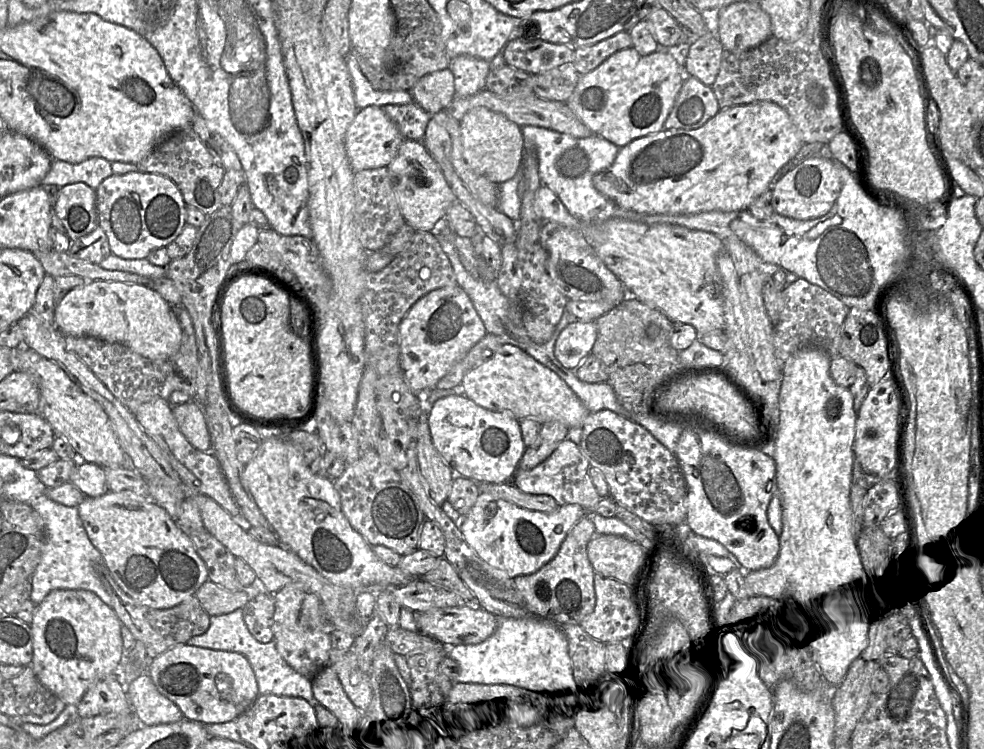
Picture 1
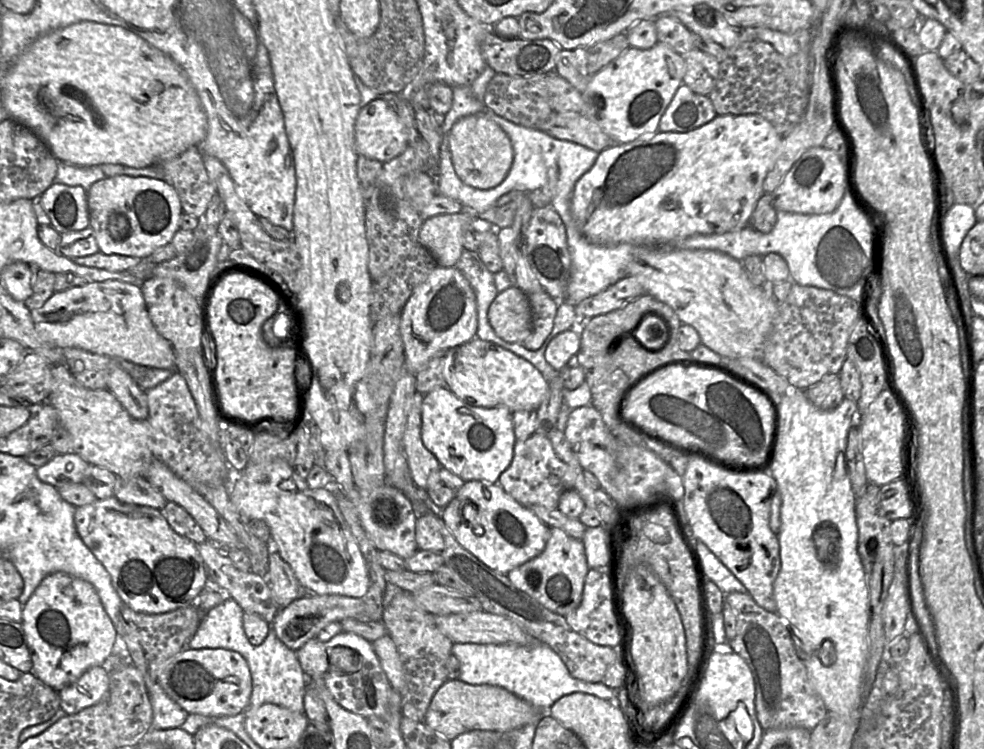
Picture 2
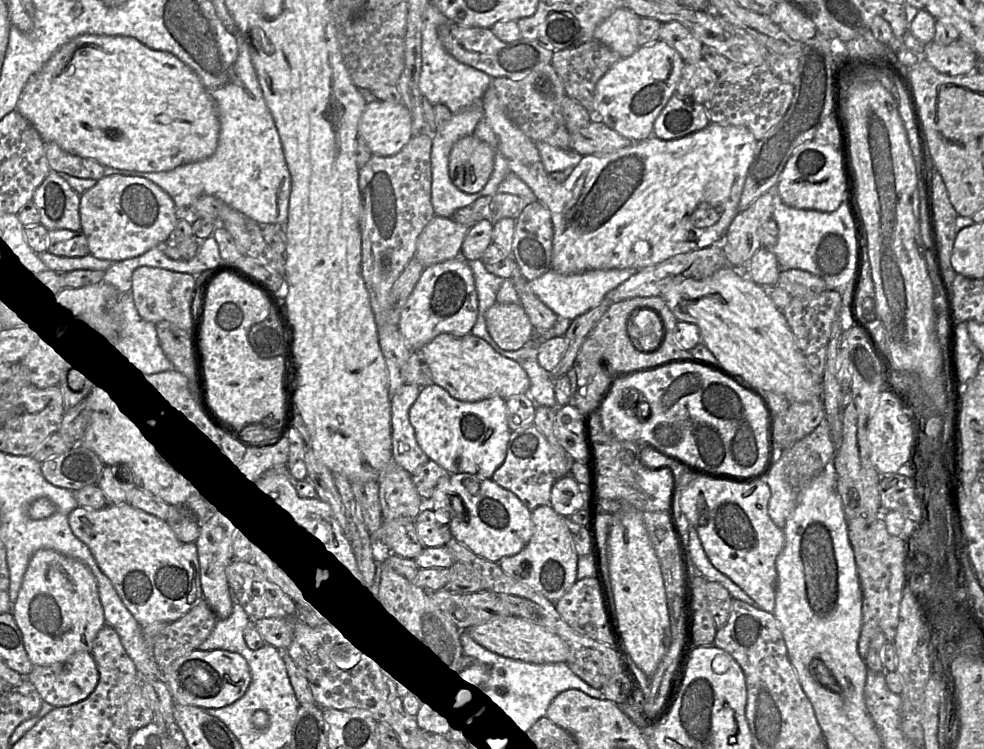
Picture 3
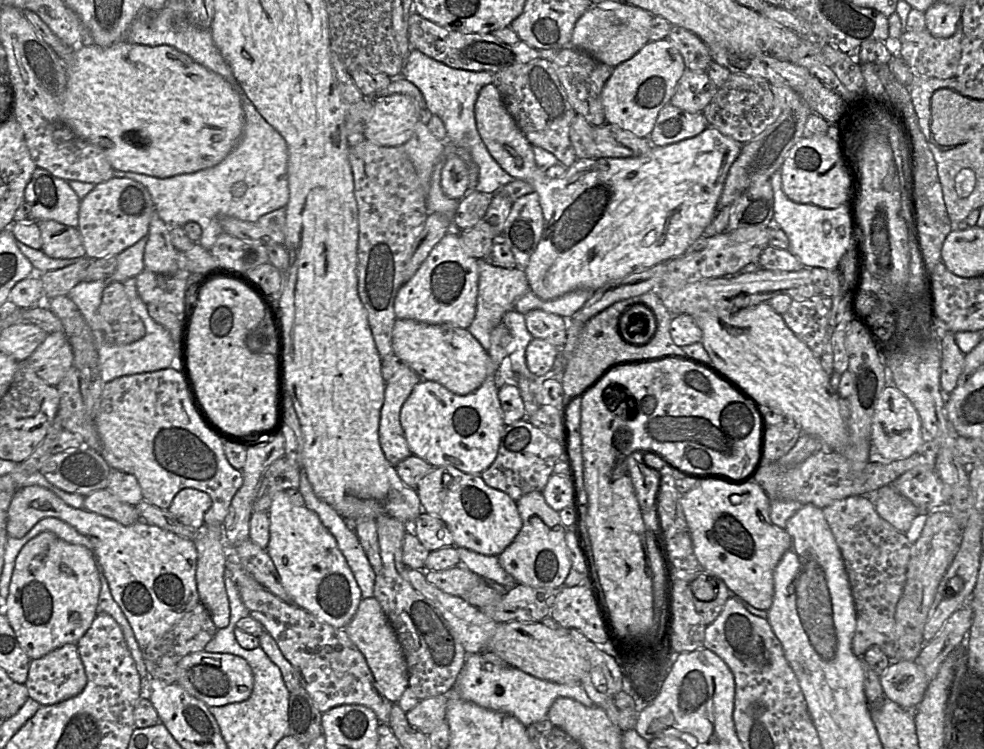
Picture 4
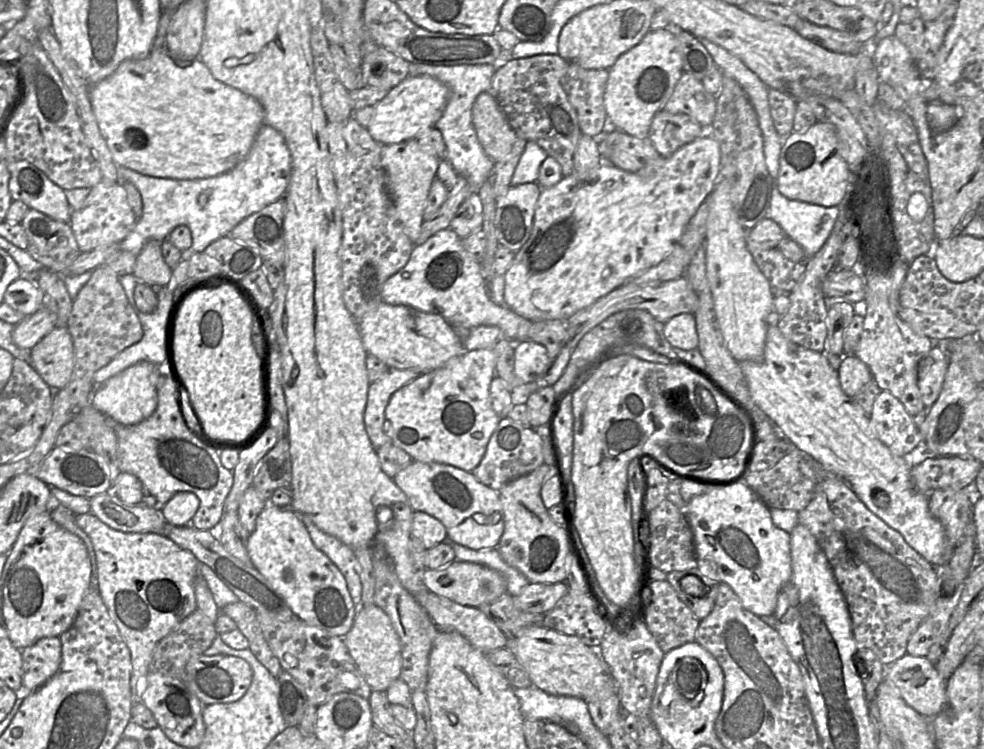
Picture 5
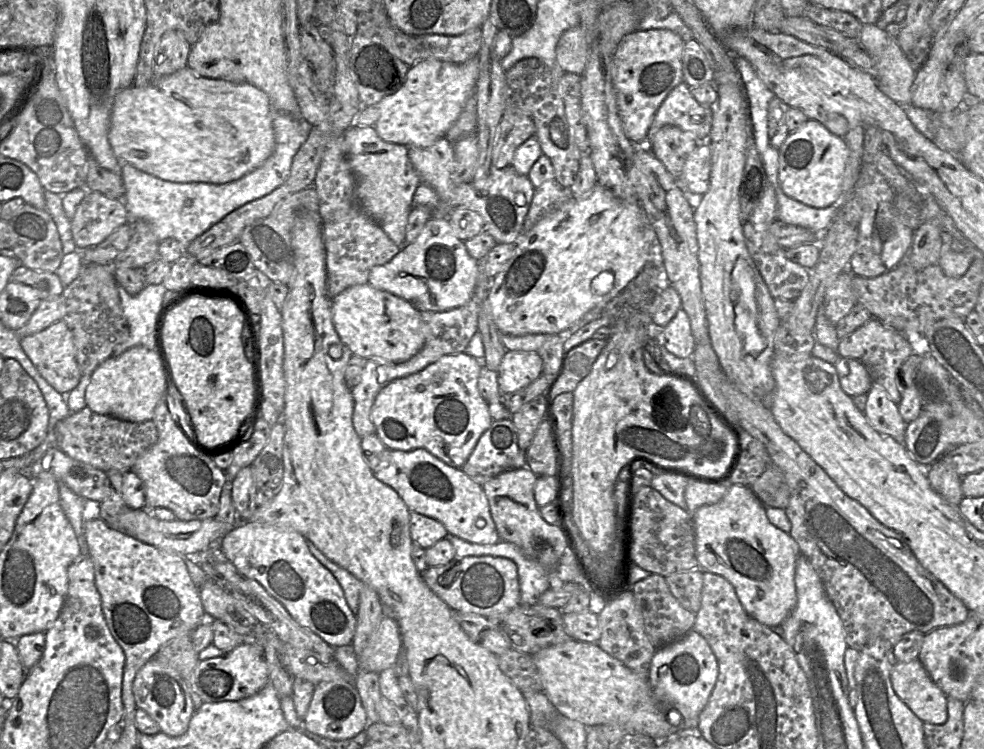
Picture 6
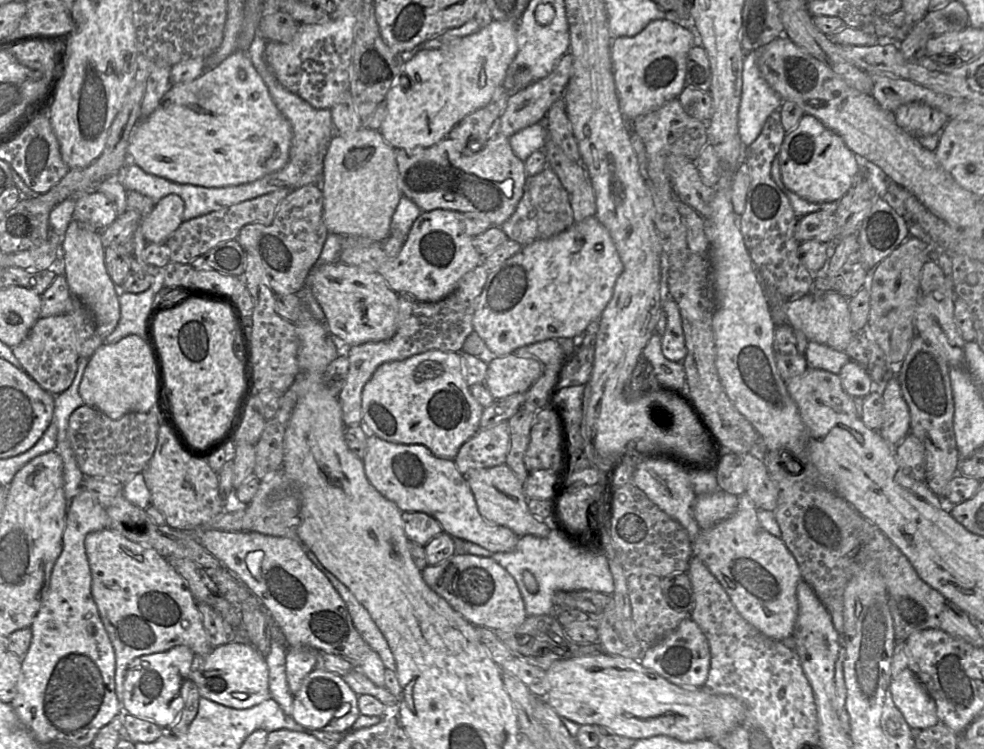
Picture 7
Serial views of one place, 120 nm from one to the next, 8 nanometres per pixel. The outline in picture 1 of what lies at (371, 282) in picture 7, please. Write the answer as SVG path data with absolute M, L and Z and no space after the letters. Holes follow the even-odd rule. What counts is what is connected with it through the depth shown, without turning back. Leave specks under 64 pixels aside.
M503 344L491 358L469 371L461 385L464 395L477 405L495 412L507 412L518 421L533 419L540 424L559 421L569 430L581 426L590 413L556 373L511 344Z

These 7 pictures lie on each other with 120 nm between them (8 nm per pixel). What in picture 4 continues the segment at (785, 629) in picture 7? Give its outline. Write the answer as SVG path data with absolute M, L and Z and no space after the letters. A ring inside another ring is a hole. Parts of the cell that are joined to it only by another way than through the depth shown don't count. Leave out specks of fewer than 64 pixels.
M719 479L694 480L693 484L693 488L680 493L680 504L699 564L721 578L736 597L769 611L774 570L791 545L788 532L770 519L770 498L753 479L741 484Z

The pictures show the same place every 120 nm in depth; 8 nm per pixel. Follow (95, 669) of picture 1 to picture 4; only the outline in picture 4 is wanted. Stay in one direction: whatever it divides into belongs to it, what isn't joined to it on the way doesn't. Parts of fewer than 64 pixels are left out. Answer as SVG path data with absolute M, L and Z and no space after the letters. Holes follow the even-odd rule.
M52 532L32 538L19 552L4 615L27 656L38 659L65 645L77 644L98 613L101 582L93 550L66 542Z

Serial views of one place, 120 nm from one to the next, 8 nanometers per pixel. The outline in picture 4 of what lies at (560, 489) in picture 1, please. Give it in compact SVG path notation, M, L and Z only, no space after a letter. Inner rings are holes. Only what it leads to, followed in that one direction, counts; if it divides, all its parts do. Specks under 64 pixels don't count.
M522 419L504 427L497 456L480 477L488 486L505 492L516 502L530 492L542 492L562 456L565 459L559 442L530 424L527 419Z

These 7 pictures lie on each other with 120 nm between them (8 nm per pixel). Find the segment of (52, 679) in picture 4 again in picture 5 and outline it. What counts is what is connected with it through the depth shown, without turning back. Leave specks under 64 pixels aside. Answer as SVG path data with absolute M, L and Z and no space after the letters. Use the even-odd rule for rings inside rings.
M45 637L21 650L23 659L23 687L16 692L24 699L39 689L57 673L61 663L61 642L59 637Z

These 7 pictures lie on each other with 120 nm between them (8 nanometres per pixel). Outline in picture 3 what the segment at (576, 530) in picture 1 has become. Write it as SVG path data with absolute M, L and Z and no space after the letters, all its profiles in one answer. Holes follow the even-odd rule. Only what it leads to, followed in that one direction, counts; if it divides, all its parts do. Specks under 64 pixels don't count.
M549 505L538 506L531 511L533 535L526 546L517 554L502 558L498 565L502 572L534 592L542 595L552 603L556 603L577 581L578 554L563 516L558 515Z

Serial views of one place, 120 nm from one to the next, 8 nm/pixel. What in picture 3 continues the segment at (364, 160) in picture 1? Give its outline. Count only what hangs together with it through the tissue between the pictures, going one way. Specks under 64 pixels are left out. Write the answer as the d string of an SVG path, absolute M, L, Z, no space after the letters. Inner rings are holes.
M382 100L366 105L358 133L371 153L377 156L397 154L414 136L408 108Z

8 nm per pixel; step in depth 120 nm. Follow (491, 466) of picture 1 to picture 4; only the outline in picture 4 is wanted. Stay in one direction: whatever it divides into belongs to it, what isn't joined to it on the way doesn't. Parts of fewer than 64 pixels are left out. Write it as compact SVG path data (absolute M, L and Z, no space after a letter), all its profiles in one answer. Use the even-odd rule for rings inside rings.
M495 375L466 395L458 395L443 385L421 380L400 411L400 423L411 453L433 467L452 467L481 475L495 460L504 424Z

